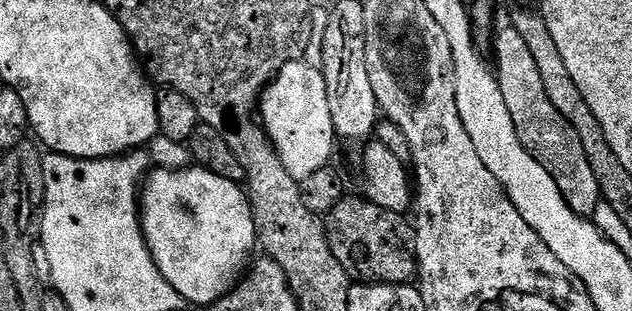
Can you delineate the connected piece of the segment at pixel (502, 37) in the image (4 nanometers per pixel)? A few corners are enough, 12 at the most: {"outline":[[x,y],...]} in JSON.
{"outline":[[520,31],[494,37],[516,135],[576,215],[593,218],[596,175],[552,107]]}

